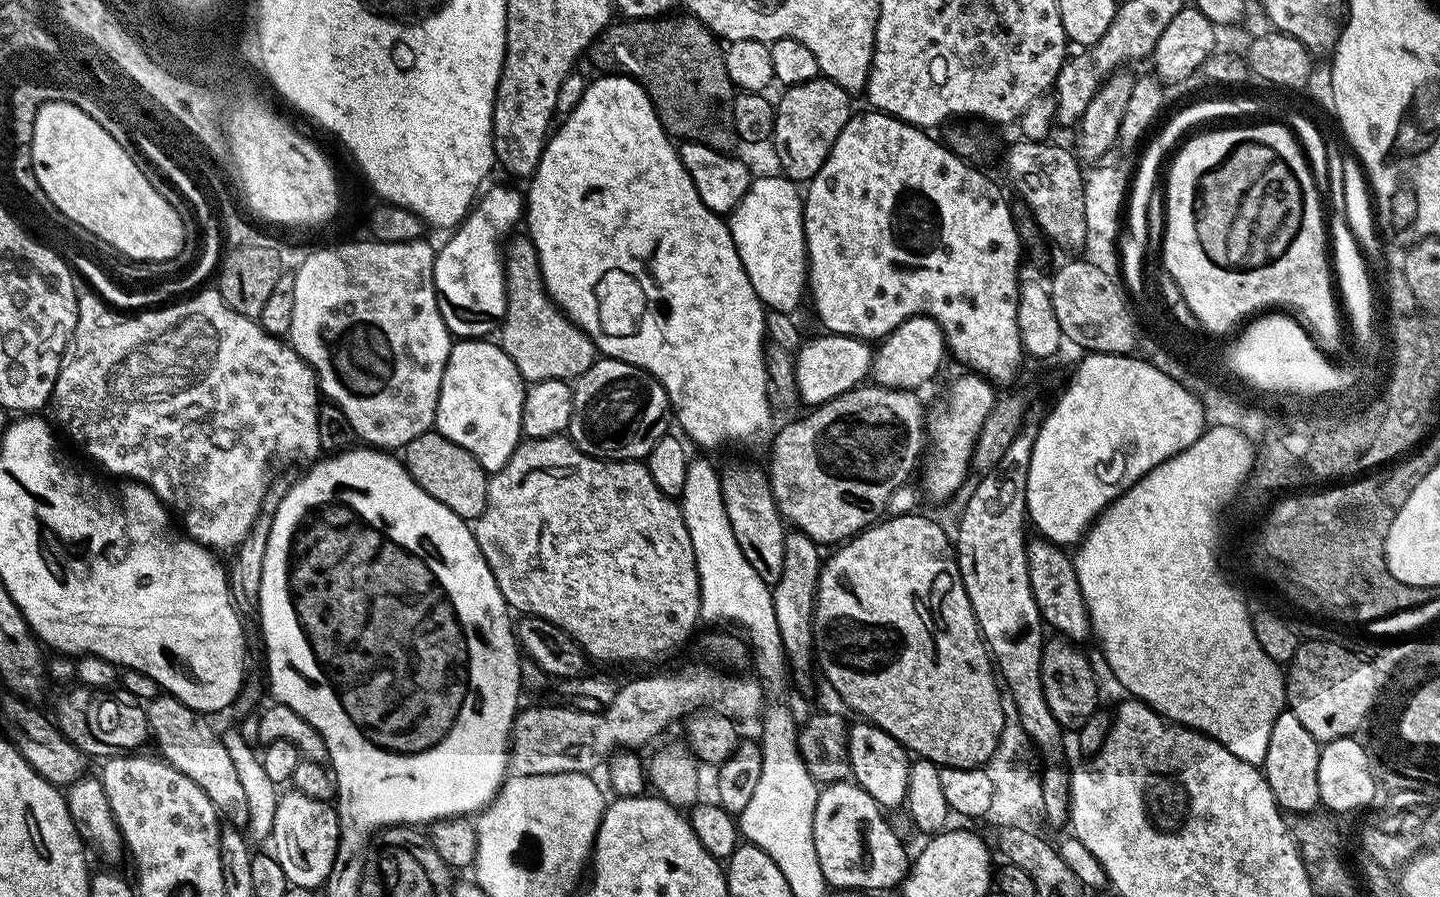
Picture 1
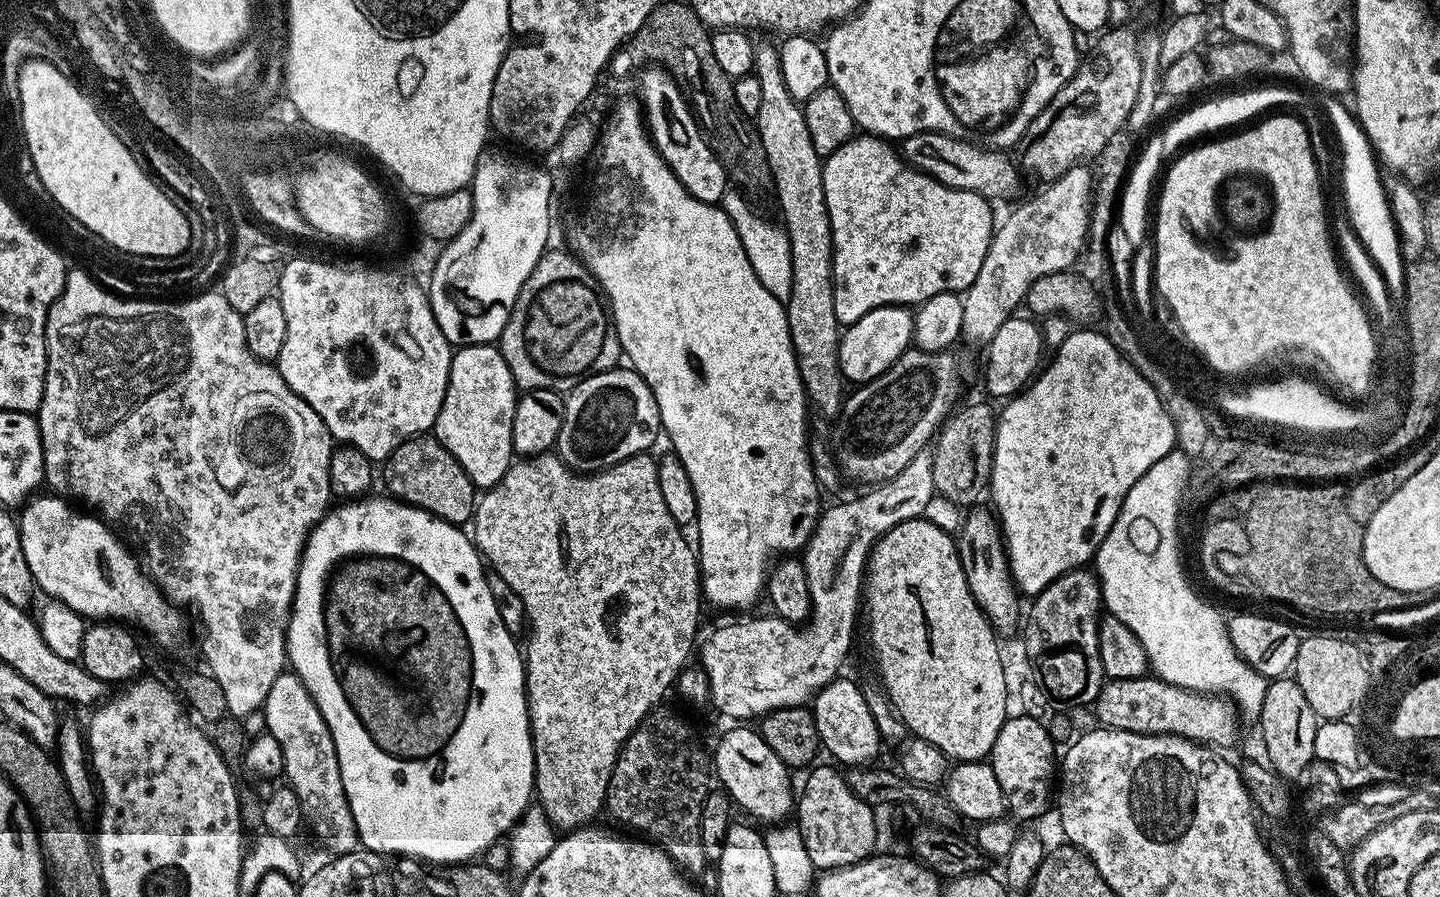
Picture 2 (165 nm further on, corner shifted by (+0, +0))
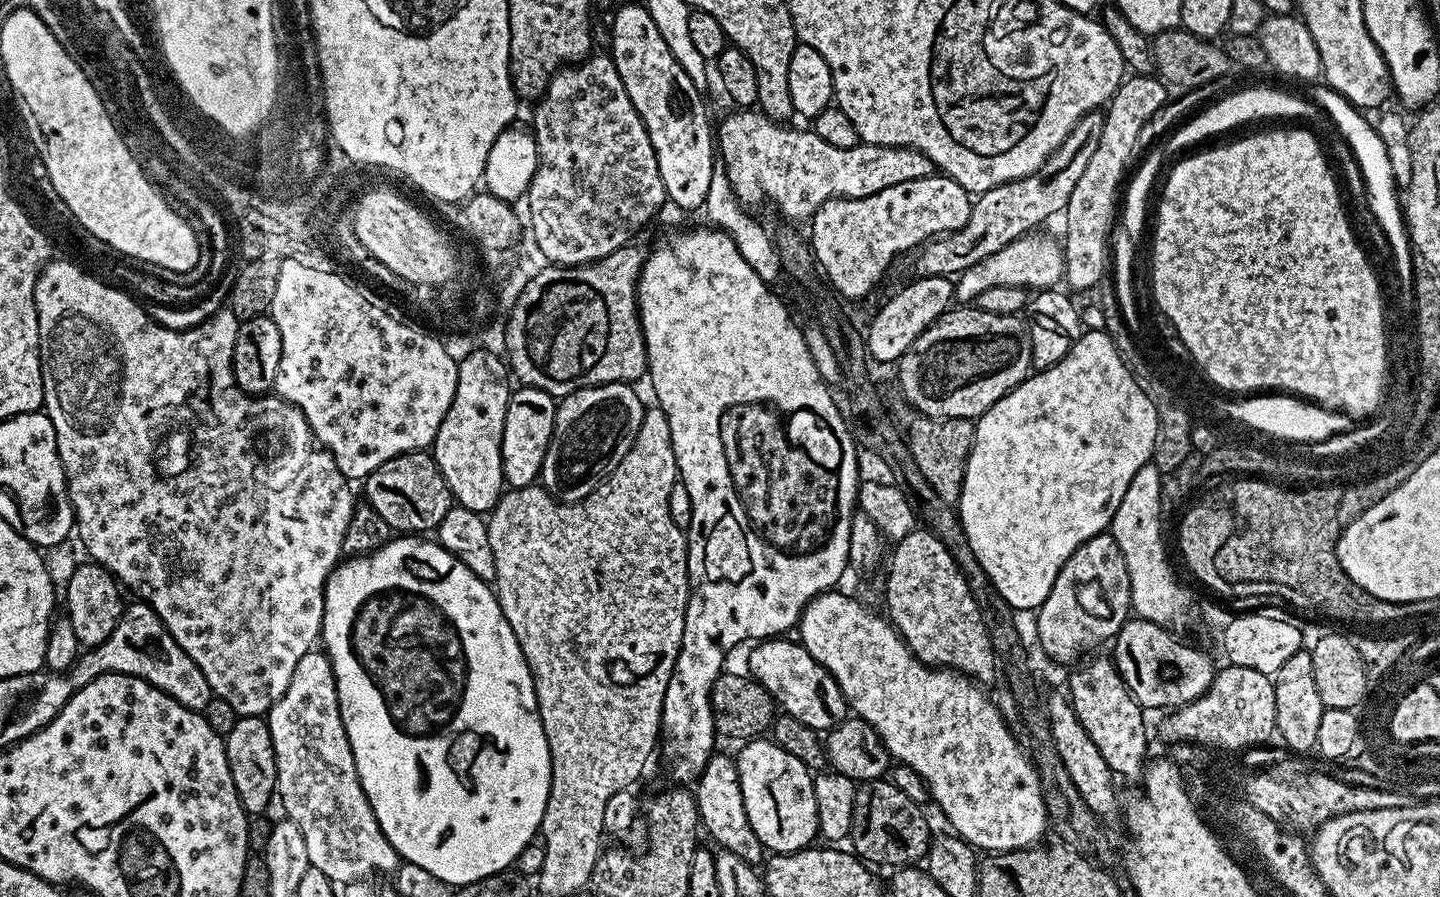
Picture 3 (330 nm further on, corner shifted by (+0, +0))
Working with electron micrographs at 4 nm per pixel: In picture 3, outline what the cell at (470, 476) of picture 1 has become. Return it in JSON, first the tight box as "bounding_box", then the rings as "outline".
{"bounding_box":[362,451,454,534],"outline":[[[427,451],[403,452],[378,466],[362,481],[363,499],[374,510],[378,510],[378,518],[390,526],[396,534],[428,534],[436,530],[448,511],[454,505],[452,492],[448,489],[446,478],[436,464],[436,457]]]}

